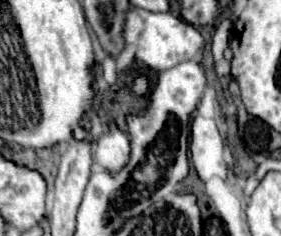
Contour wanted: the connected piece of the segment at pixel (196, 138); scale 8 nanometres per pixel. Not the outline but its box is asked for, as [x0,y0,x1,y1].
[191,116,227,180]

